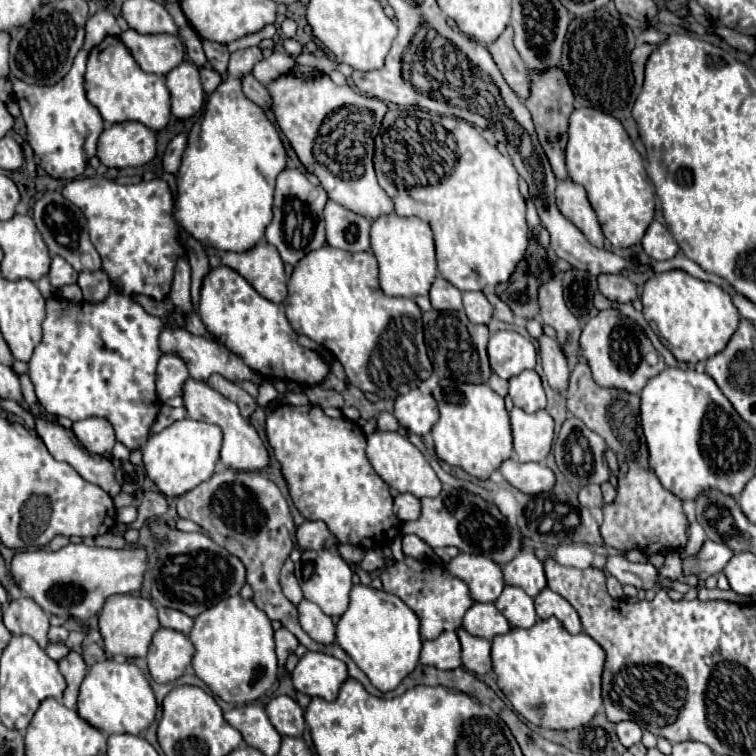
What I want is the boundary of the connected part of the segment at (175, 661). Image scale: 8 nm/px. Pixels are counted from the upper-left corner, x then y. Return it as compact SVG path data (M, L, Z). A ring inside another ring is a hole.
M159 628L153 634L147 654L151 678L161 684L173 682L191 664L193 654L195 648L185 634L171 628Z

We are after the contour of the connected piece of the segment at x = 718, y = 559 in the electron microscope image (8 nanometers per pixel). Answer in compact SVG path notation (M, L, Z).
M707 540L695 558L689 558L689 560L682 562L683 568L687 574L707 578L711 574L721 572L733 554L735 552L731 548L725 548L725 544L717 544L713 540Z

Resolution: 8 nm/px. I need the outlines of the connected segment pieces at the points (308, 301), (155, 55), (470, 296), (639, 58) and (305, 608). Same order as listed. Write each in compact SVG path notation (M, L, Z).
M325 244L325 246L321 246L319 250L309 252L307 256L303 256L303 258L297 262L297 266L295 266L295 270L293 270L293 274L291 274L291 280L289 280L289 284L287 284L287 288L289 288L289 292L287 292L287 298L283 300L283 306L285 306L287 318L289 318L291 326L293 326L293 330L295 330L297 334L309 336L313 342L317 342L319 346L327 348L327 350L343 364L349 382L351 382L353 386L357 386L361 392L373 392L373 394L377 394L379 398L397 398L399 394L405 394L405 392L409 392L411 388L417 388L423 380L427 380L427 378L431 376L433 368L431 368L431 362L429 362L429 356L427 356L427 348L425 348L425 342L423 342L421 310L419 310L419 306L415 304L413 298L401 298L401 296L387 296L387 294L383 294L383 290L379 288L379 282L377 282L377 260L375 260L373 252L355 252L355 254L351 254L351 252L345 252L345 250L339 250L339 248L333 248L333 246Z
M125 30L121 34L123 44L137 60L141 70L151 74L167 74L179 66L185 58L185 46L179 36L171 34L139 34L135 30Z
M463 292L463 306L473 324L489 324L493 306L487 302L483 292Z
M641 44L635 46L635 50L631 52L631 68L633 68L633 76L635 76L635 84L641 86L643 84L643 70L645 70L645 62L649 58L649 54L655 50L653 44Z
M301 600L301 604L297 606L299 612L299 624L301 628L315 640L321 644L331 644L335 642L335 626L331 622L331 618L327 614L323 614L323 610L309 602L309 600Z

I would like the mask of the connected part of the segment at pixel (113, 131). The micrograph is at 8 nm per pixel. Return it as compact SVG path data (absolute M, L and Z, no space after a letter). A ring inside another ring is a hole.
M141 122L111 124L99 136L97 158L109 168L141 166L155 156L155 134Z

